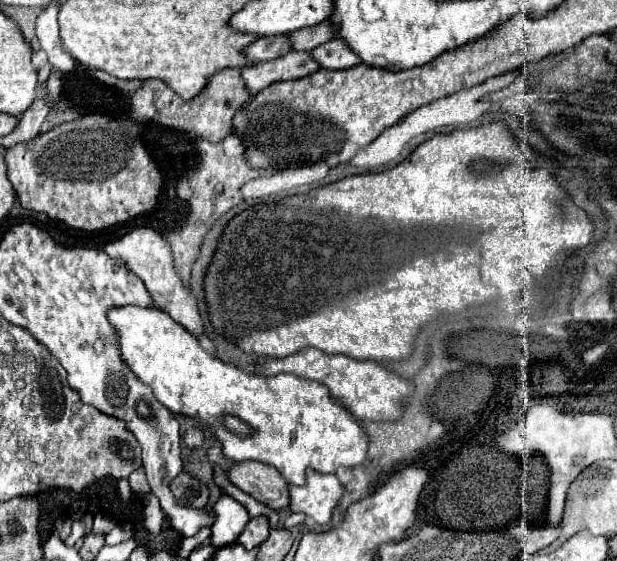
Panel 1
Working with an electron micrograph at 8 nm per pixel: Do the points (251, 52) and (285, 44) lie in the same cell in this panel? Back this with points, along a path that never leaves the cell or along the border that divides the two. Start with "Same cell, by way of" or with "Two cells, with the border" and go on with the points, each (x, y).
Same cell, by way of (260, 55)

